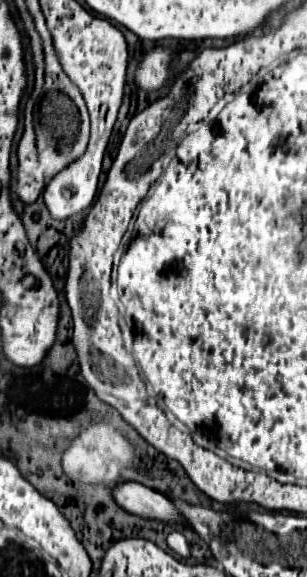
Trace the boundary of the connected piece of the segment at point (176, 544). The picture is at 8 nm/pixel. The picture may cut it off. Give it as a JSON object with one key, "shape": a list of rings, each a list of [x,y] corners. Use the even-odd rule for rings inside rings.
{"shape":[[[172,532],[172,534],[168,536],[168,546],[170,546],[174,552],[178,552],[182,558],[188,556],[188,544],[186,544],[186,538],[184,538],[180,532]]]}

